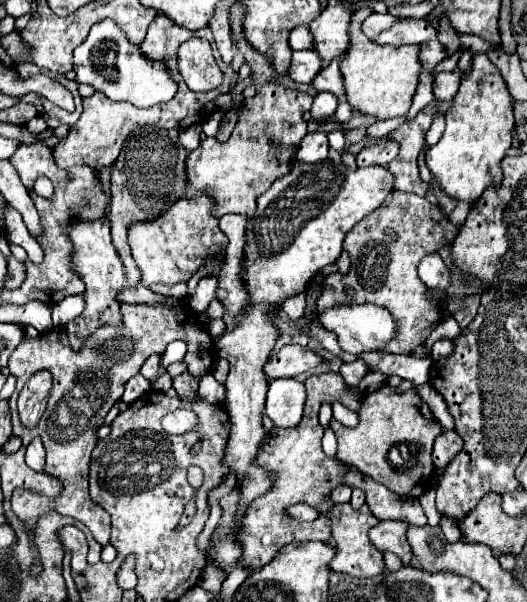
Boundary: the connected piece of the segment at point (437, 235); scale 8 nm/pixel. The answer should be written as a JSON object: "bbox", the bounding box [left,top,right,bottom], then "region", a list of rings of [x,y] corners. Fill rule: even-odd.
{"bbox":[317,191,457,355],"region":[[[393,191],[379,209],[363,217],[351,233],[347,233],[343,247],[351,253],[351,271],[347,275],[331,273],[325,279],[323,295],[317,301],[317,311],[321,313],[321,305],[337,305],[345,303],[345,289],[351,287],[355,291],[353,301],[371,301],[375,305],[387,305],[391,317],[395,317],[397,333],[387,343],[387,347],[377,349],[379,353],[393,353],[393,355],[411,355],[419,345],[425,343],[429,333],[441,323],[441,315],[435,305],[425,295],[425,285],[419,281],[417,265],[419,261],[435,253],[439,245],[451,245],[453,237],[457,235],[457,227],[453,227],[447,215],[437,207],[431,205],[425,197],[413,193]],[[383,229],[395,229],[399,235],[397,241],[391,241],[383,235]]]}

